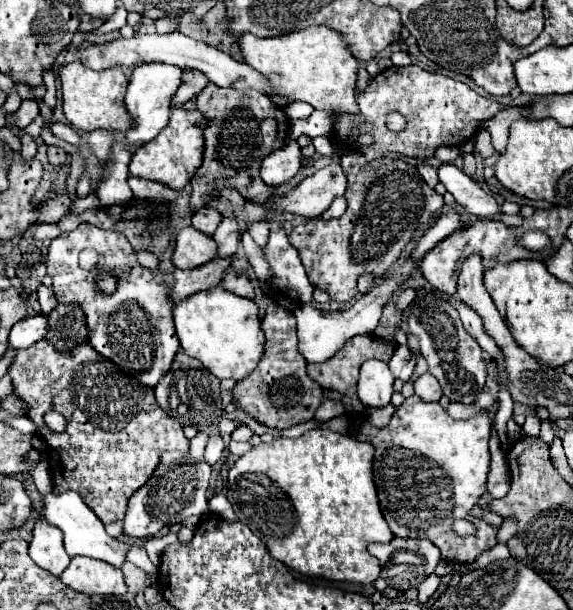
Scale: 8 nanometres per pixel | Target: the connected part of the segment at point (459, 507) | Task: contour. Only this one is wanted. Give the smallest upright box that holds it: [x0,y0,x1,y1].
[355,395,497,563]

